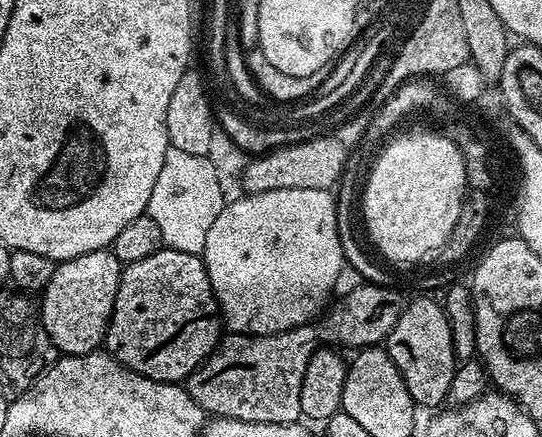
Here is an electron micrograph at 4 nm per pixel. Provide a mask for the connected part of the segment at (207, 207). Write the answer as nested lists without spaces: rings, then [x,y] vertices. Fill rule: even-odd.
[[[171,147],[164,154],[164,167],[156,177],[156,186],[152,186],[145,215],[156,222],[165,247],[193,256],[202,255],[208,230],[212,230],[212,222],[216,222],[228,203],[227,197],[222,197],[222,180],[212,161],[210,156],[187,154],[185,150]]]

